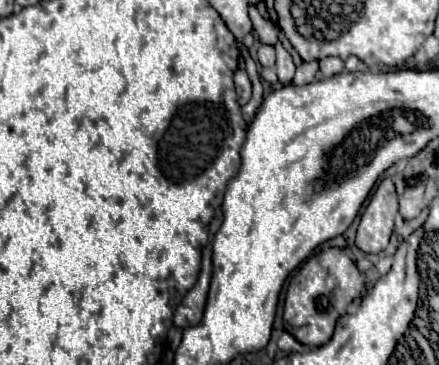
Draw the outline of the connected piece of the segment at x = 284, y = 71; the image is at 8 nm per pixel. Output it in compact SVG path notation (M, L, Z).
M276 42L274 48L276 48L276 74L278 74L278 80L282 84L290 84L292 78L294 78L294 70L296 70L296 66L292 62L292 56L288 54L288 50L280 42Z

